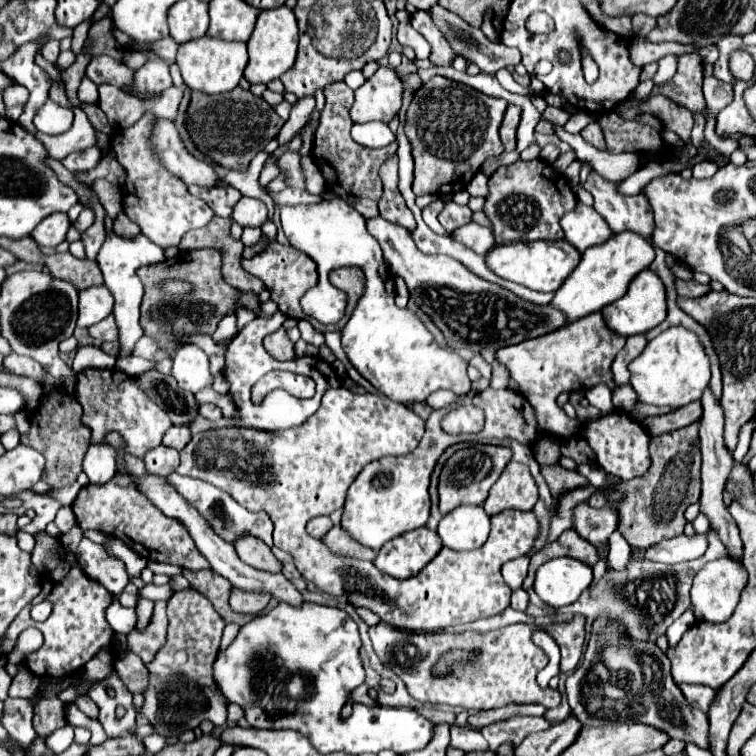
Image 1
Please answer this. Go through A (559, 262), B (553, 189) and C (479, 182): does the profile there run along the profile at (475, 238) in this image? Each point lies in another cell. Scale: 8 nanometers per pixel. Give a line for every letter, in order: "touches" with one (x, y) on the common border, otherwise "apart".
A: touches (491, 250)
B: touches (493, 236)
C: apart

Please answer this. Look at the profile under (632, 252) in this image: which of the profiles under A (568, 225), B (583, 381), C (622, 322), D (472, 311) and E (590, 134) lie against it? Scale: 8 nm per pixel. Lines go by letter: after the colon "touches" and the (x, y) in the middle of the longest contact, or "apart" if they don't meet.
A: touches (598, 243)
B: touches (585, 315)
C: touches (627, 289)
D: touches (561, 311)
E: apart

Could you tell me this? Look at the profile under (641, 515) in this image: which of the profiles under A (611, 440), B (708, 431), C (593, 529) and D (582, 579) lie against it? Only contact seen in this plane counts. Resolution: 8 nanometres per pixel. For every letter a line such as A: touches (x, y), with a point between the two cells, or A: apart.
A: touches (640, 475)
B: touches (700, 461)
C: touches (607, 507)
D: apart

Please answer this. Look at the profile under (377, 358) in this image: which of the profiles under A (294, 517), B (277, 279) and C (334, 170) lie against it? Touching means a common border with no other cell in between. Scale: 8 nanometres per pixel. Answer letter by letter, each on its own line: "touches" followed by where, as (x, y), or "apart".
A: touches (393, 400)
B: touches (311, 259)
C: touches (353, 207)

